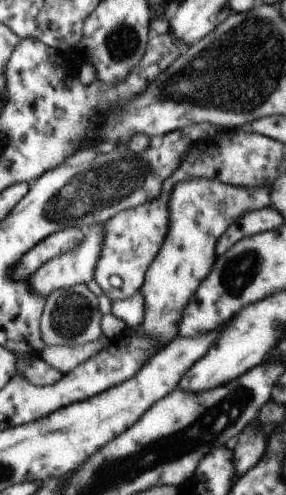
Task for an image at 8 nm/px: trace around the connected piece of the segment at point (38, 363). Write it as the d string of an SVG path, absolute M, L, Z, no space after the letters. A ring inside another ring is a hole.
M20 354L17 359L17 371L36 386L53 385L64 375L38 354Z

